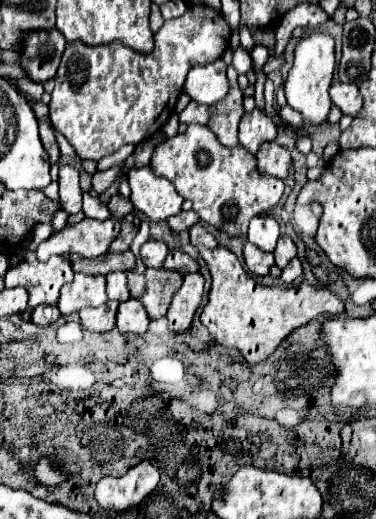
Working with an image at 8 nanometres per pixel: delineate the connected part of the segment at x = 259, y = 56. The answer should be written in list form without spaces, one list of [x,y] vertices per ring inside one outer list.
[[[258,46],[258,48],[252,48],[248,54],[250,54],[252,62],[254,62],[254,74],[256,74],[256,80],[258,80],[258,74],[264,78],[262,66],[266,64],[266,60],[268,60],[268,56],[270,56],[270,50],[268,50],[266,46]]]

